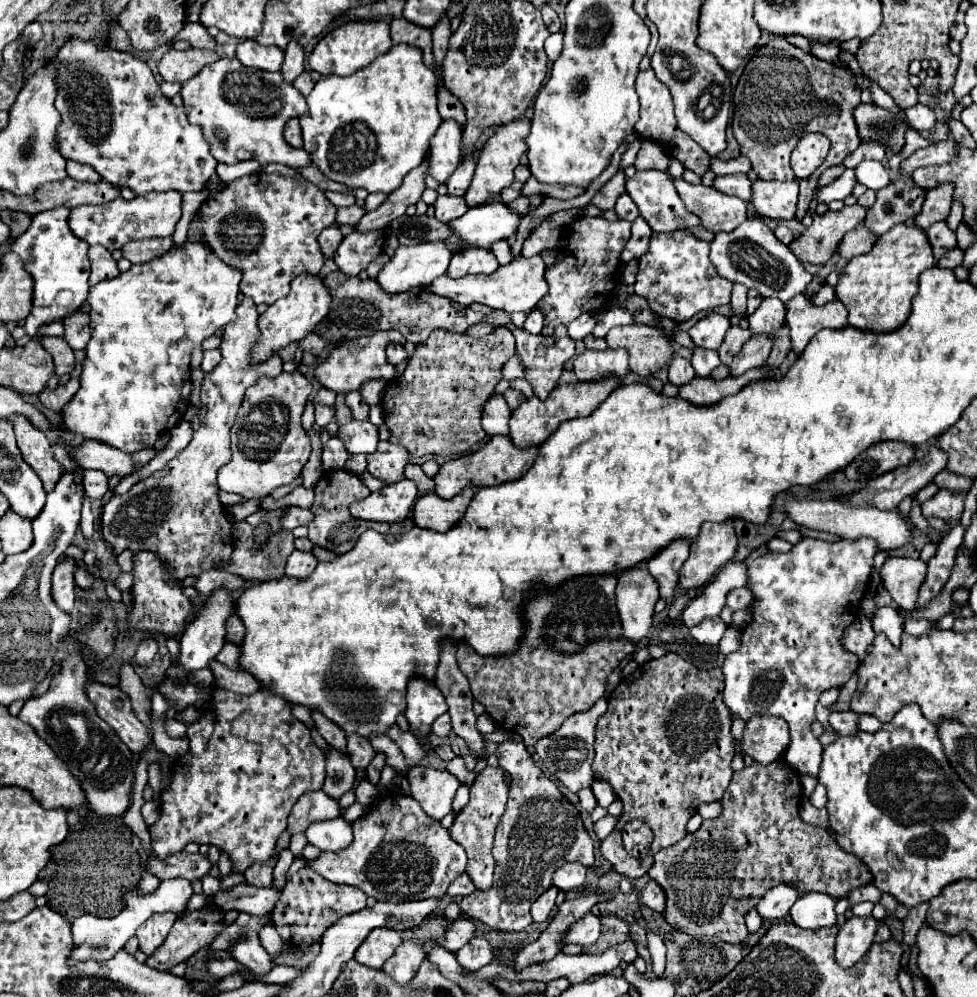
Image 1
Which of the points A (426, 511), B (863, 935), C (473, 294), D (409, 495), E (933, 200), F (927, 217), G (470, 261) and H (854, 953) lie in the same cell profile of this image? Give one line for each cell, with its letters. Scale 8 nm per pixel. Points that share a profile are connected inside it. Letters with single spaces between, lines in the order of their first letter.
A
B H
C
D
E F
G

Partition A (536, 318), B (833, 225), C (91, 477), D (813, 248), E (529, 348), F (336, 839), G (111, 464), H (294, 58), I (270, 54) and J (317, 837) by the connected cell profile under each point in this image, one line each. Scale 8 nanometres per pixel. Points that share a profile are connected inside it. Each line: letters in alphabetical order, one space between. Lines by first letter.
A
B D
C
E
F J
G
H
I

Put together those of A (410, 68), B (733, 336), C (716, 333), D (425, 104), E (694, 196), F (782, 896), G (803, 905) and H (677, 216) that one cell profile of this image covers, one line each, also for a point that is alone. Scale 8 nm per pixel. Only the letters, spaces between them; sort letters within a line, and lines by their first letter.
A D
B
C
E
F
G
H

